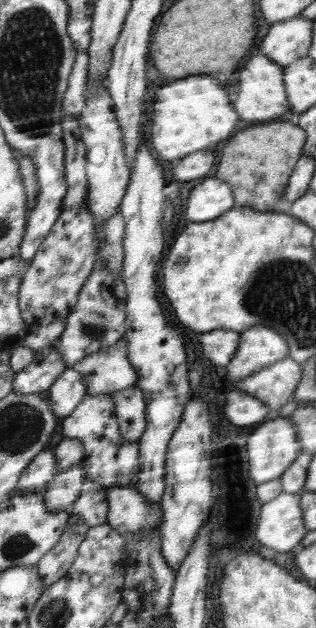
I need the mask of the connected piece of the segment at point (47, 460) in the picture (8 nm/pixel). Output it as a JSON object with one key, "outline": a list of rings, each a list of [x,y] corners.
{"outline":[[[54,449],[42,451],[28,463],[17,489],[22,494],[30,494],[30,492],[43,493],[44,488],[48,486],[49,481],[52,481],[57,473],[58,462],[56,462]]]}

